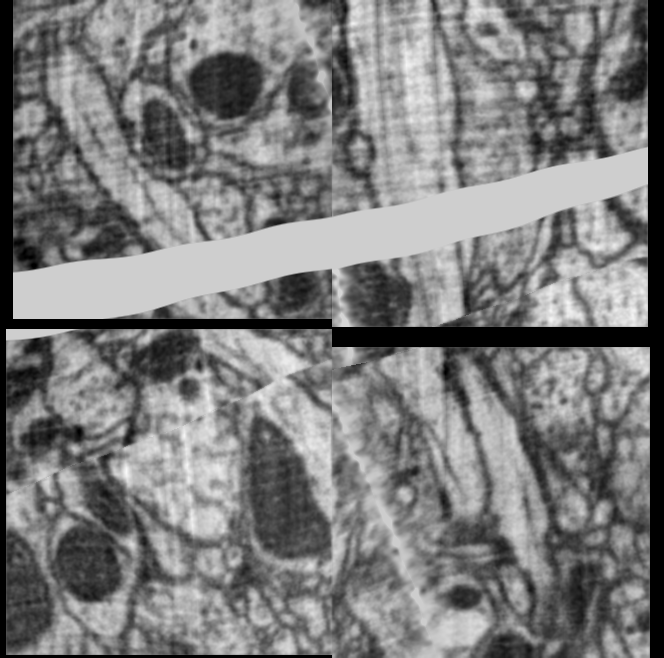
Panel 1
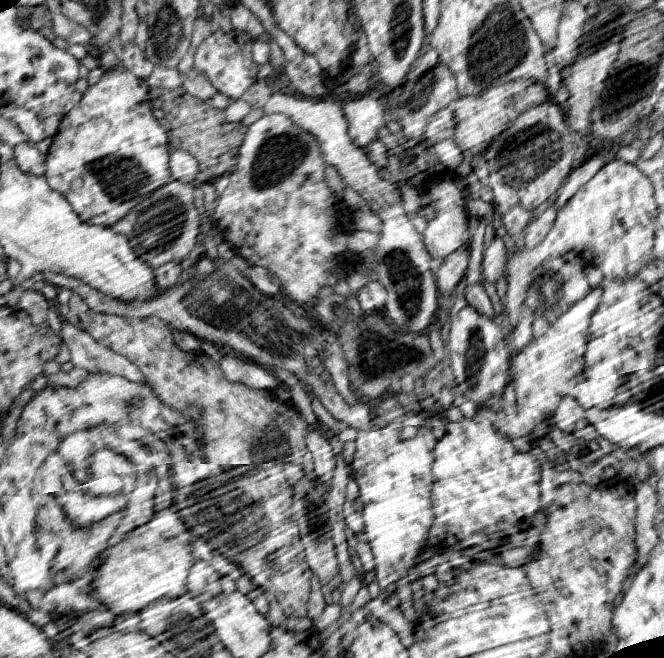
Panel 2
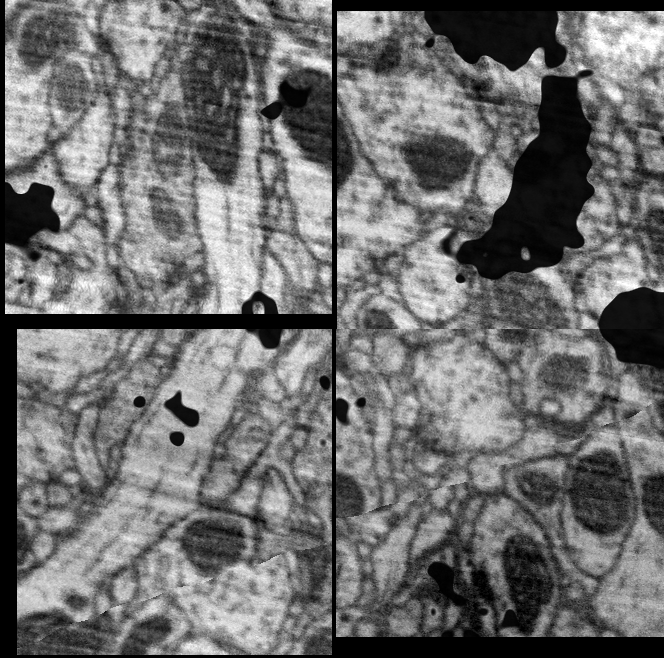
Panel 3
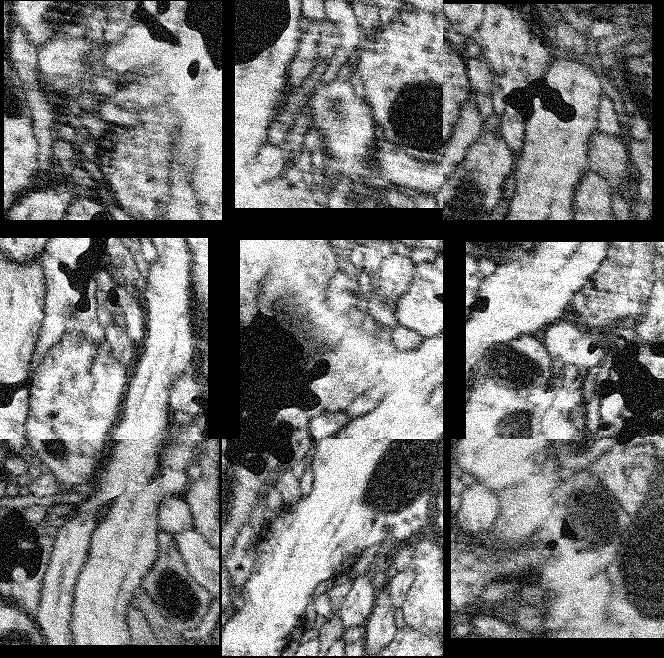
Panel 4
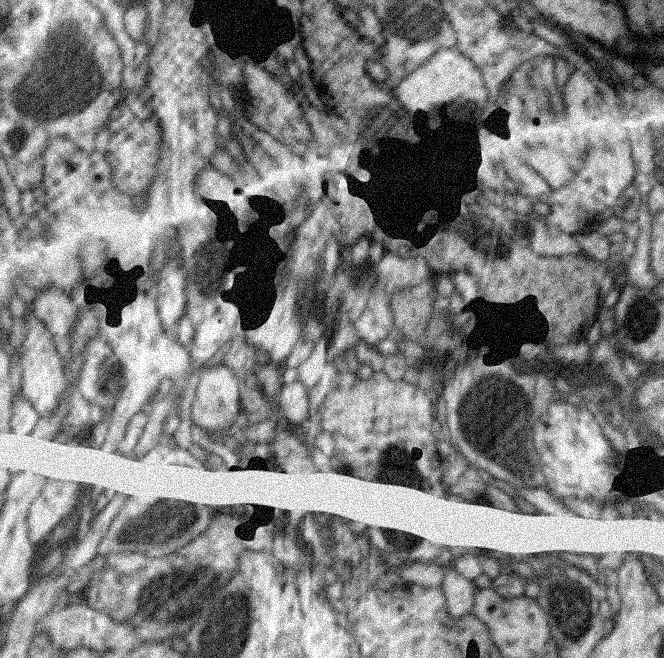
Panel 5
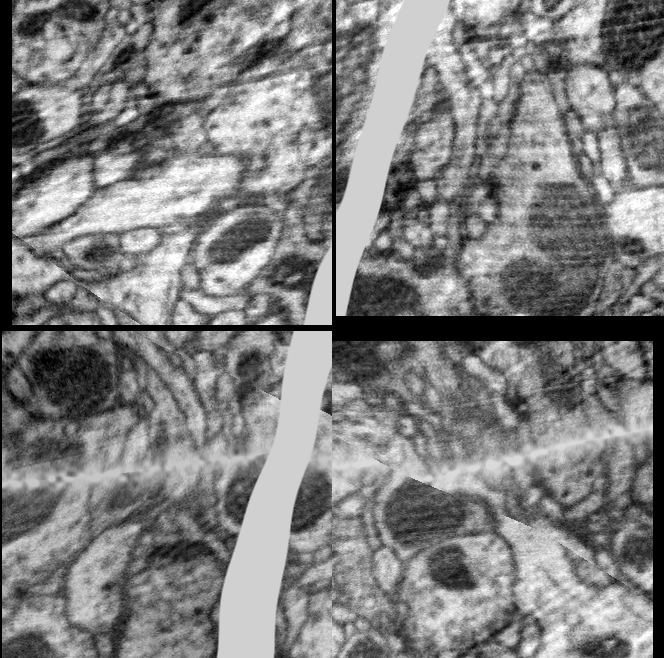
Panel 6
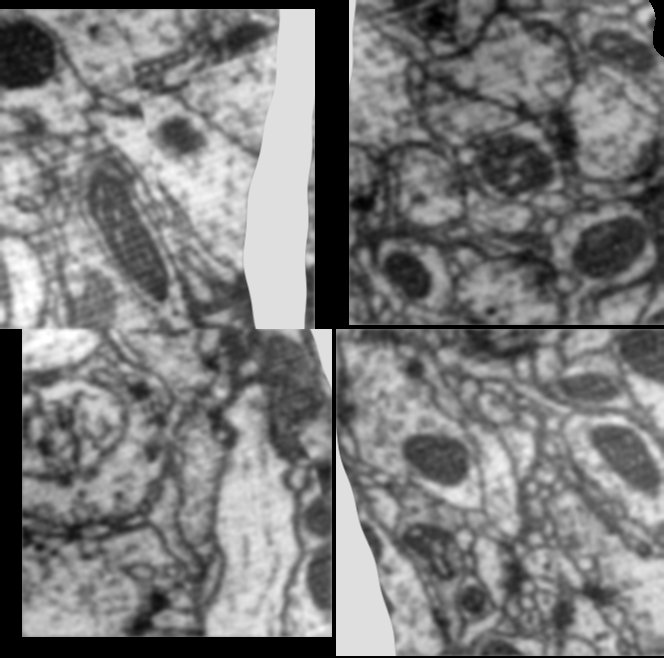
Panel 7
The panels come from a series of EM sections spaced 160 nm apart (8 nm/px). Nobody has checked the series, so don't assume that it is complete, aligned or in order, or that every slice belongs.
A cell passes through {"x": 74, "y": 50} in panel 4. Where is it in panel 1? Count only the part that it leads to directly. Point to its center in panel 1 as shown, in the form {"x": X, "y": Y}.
{"x": 578, "y": 34}

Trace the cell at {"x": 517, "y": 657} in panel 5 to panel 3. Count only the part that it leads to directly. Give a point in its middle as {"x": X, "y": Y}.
{"x": 349, "y": 579}

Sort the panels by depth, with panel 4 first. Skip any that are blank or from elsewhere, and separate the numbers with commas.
4, 1, 3, 7, 2, 6, 5

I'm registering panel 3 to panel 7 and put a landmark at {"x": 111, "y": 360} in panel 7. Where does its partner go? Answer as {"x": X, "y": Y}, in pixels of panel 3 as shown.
{"x": 99, "y": 237}

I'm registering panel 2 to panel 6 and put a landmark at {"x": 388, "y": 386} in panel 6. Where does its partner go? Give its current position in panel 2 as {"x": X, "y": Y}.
{"x": 316, "y": 314}

